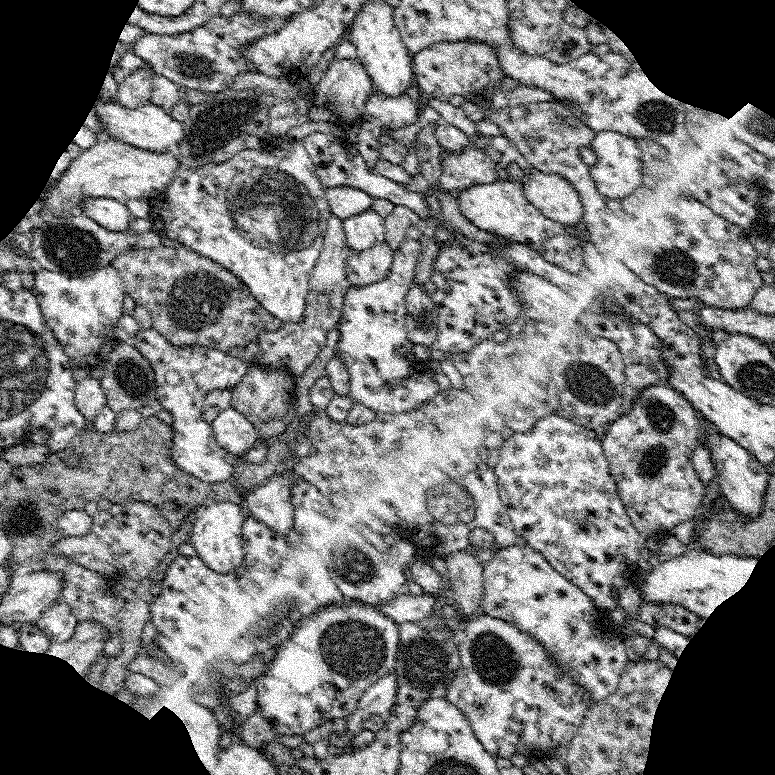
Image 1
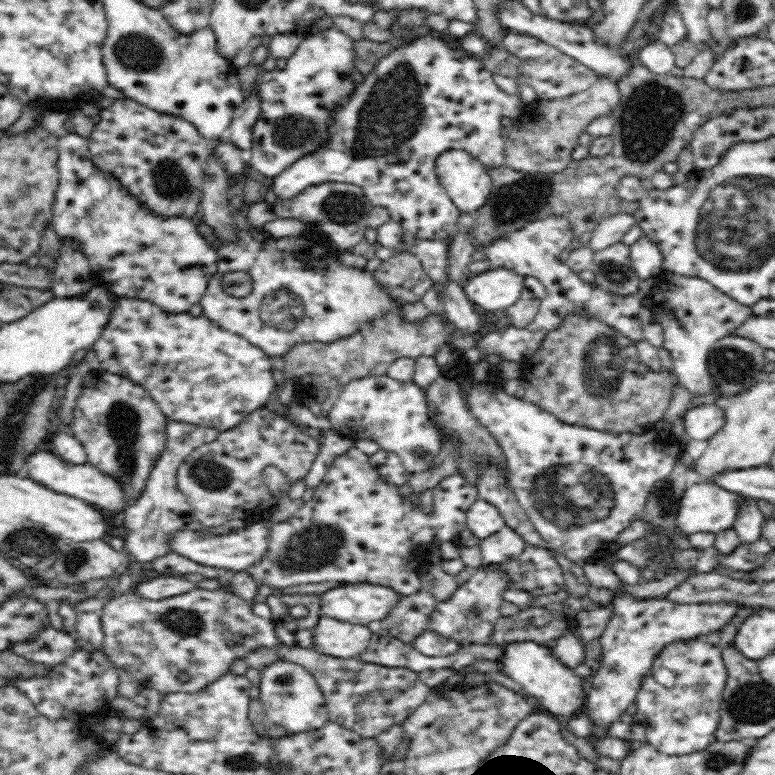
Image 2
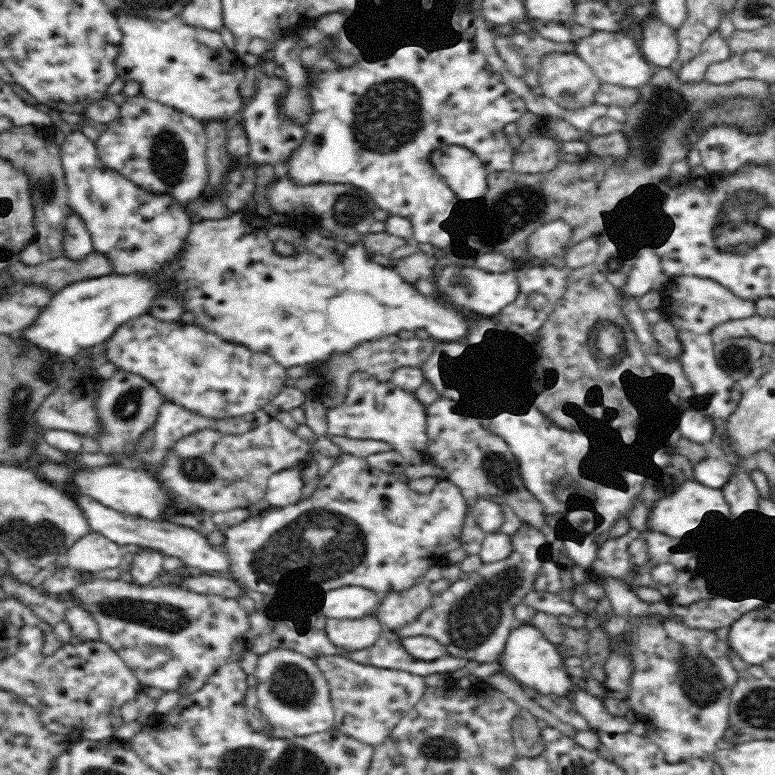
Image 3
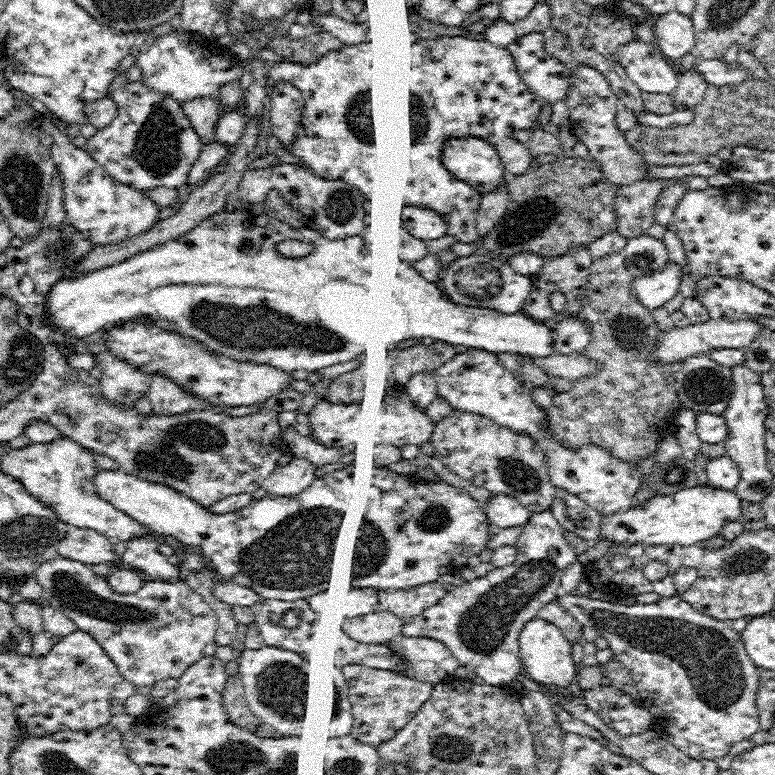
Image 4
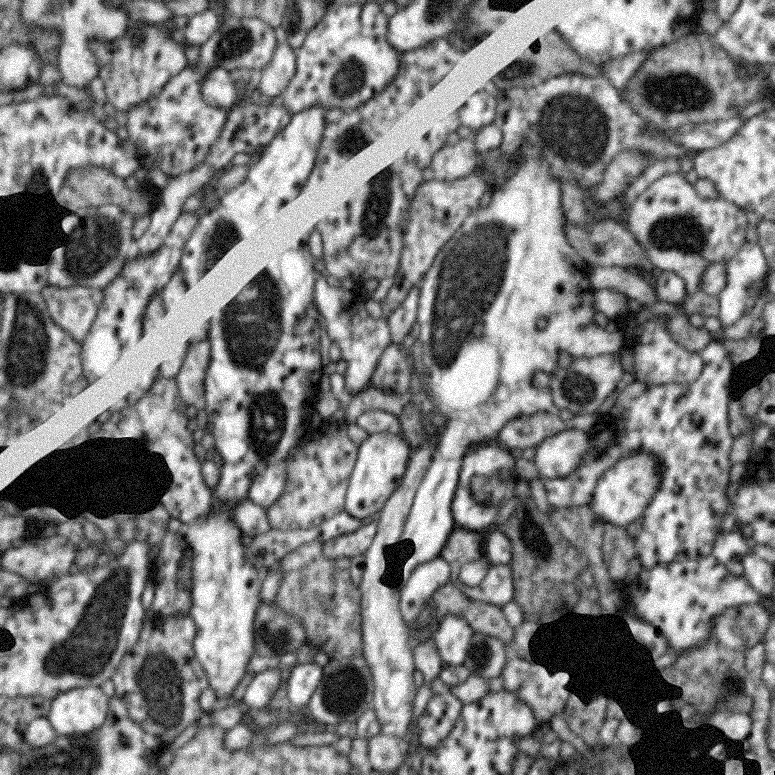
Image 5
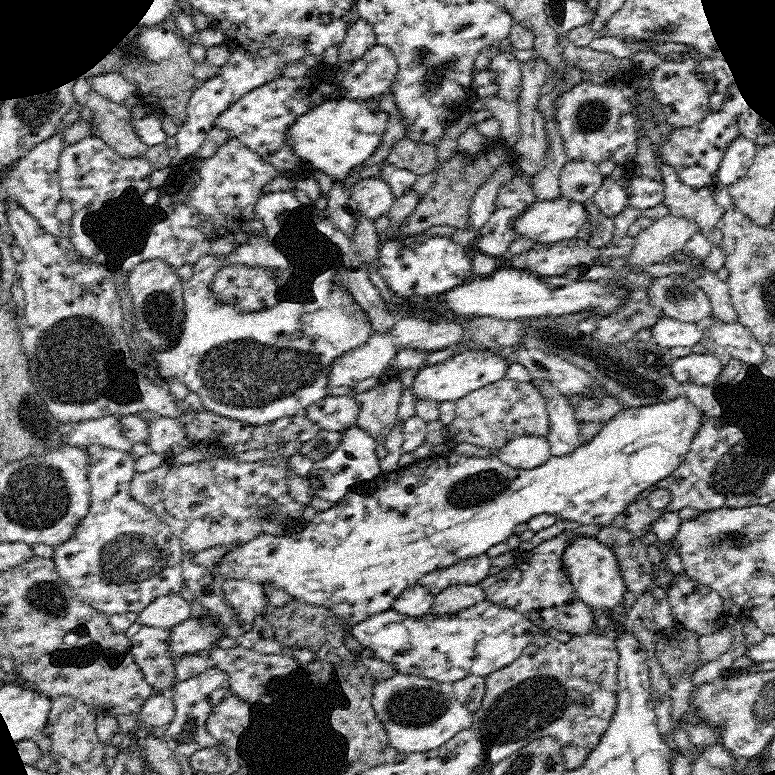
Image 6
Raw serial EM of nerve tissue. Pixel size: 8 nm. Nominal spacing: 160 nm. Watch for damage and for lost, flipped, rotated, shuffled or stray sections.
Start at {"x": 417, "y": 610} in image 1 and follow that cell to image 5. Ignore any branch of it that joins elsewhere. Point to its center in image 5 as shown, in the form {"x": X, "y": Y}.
{"x": 686, "y": 427}

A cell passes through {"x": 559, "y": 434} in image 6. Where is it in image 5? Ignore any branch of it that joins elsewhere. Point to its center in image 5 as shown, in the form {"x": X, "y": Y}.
{"x": 251, "y": 519}

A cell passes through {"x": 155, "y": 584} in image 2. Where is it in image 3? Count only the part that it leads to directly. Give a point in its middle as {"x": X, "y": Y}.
{"x": 211, "y": 585}

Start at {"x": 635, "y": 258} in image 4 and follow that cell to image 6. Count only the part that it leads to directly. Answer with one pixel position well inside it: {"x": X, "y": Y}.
{"x": 580, "y": 181}

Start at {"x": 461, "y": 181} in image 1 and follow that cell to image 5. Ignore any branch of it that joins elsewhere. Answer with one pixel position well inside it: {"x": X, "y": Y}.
{"x": 188, "y": 379}

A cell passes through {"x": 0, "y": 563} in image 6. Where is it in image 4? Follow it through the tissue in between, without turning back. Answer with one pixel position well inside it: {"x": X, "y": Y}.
{"x": 208, "y": 455}

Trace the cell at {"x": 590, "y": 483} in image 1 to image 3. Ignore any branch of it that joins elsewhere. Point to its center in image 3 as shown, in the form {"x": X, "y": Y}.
{"x": 190, "y": 367}

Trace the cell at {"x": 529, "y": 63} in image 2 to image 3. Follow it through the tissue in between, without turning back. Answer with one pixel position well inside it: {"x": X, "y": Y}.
{"x": 565, "y": 78}

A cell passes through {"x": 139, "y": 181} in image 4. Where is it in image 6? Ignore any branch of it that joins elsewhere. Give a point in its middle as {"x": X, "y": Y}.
{"x": 104, "y": 188}

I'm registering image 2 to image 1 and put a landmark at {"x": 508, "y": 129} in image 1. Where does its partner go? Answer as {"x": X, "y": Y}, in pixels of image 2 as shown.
{"x": 402, "y": 681}

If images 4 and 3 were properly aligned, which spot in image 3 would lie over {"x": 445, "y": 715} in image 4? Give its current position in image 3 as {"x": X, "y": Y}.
{"x": 433, "y": 714}

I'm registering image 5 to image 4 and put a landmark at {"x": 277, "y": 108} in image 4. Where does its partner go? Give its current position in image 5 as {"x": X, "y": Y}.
{"x": 686, "y": 350}

